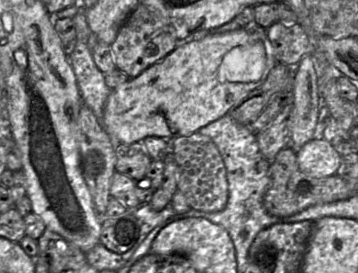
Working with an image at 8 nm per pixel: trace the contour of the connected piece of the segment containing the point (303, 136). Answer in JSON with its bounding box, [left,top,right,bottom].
[289,54,320,152]

